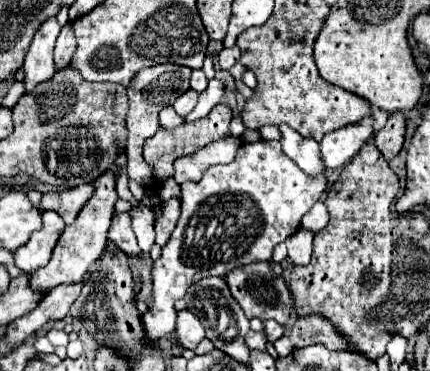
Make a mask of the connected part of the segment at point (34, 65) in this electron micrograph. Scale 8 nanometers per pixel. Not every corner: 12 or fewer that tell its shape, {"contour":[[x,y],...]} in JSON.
{"contour":[[46,19],[26,51],[22,65],[26,91],[48,81],[56,69],[46,69],[60,25]]}

